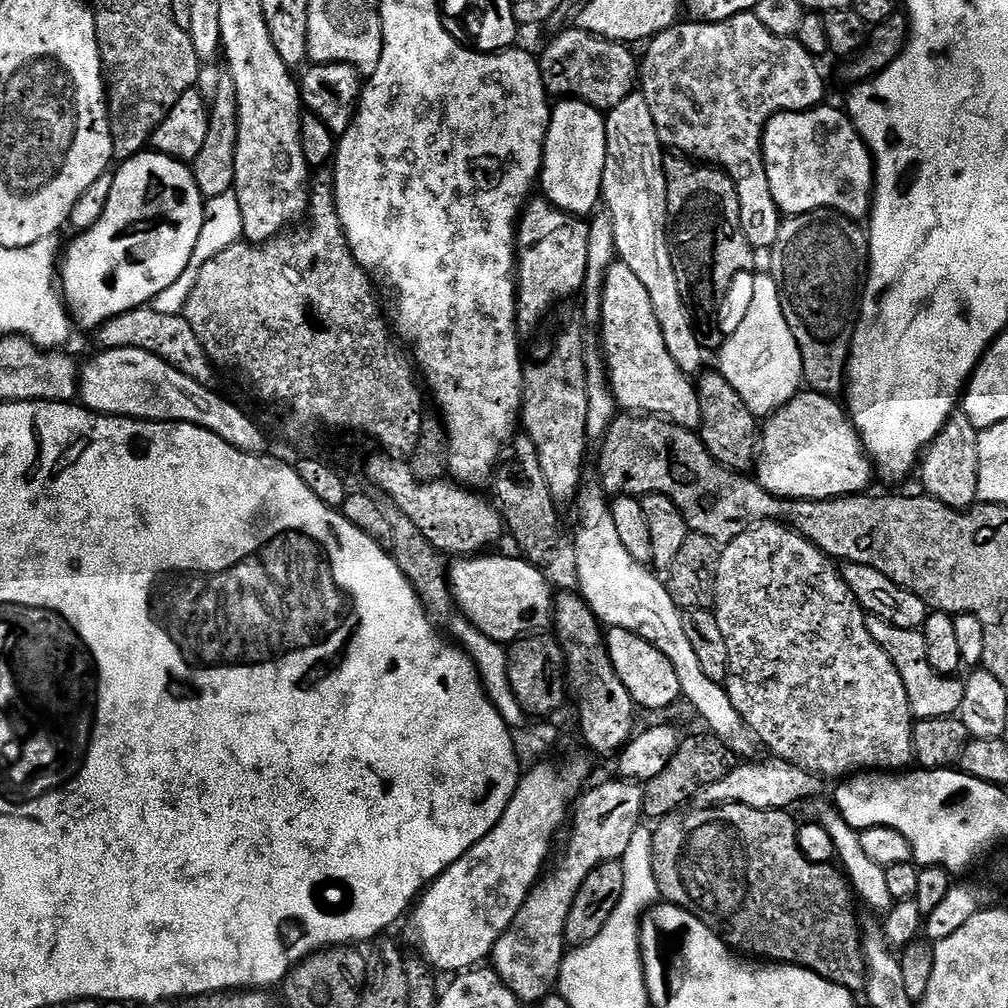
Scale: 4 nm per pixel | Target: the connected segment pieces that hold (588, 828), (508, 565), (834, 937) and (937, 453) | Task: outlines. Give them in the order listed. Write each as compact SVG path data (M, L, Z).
M613 778L597 788L590 788L575 805L570 820L572 833L568 836L568 845L560 861L553 866L552 872L550 868L536 881L522 910L518 910L514 922L492 947L491 967L517 1000L528 1006L534 1006L557 987L560 963L566 955L566 918L570 914L570 906L574 906L574 898L578 898L578 890L582 890L582 882L586 882L586 878L590 878L590 870L600 864L625 859L624 855L636 836L636 827L644 816L644 790L639 783Z
M477 554L467 558L456 558L447 569L447 585L451 591L451 599L455 607L463 612L465 618L486 638L495 640L505 646L529 635L539 633L552 624L554 611L554 589L548 584L543 571L537 565L519 555L492 556L493 554Z
M714 804L692 807L674 812L671 816L664 817L655 825L656 833L652 836L650 855L654 866L654 878L658 882L661 897L667 903L679 908L685 908L690 914L697 916L719 940L723 940L737 954L743 954L748 958L759 958L764 962L792 964L796 968L805 968L838 986L848 988L853 994L859 993L868 978L868 972L864 969L864 955L860 949L858 915L856 916L855 910L852 909L854 893L839 867L832 864L810 862L804 857L798 846L798 834L796 833L798 820L791 816L793 813L782 808L758 810L754 806L742 806L741 804Z
M963 410L952 413L942 430L933 438L922 456L919 465L920 484L927 495L933 496L951 508L966 509L977 503L978 494L978 438L980 432L966 418Z

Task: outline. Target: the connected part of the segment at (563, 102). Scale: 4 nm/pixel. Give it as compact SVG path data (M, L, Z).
M564 98L557 101L548 120L539 179L545 199L572 216L589 217L602 198L600 188L607 153L608 139L605 136L603 113L580 100Z

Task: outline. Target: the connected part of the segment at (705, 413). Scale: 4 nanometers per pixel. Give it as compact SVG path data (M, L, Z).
M720 371L707 372L699 377L701 380L696 384L700 403L700 440L723 468L741 474L751 473L758 455L758 417L748 409L746 402L742 402L742 398L738 398L734 386L726 382Z

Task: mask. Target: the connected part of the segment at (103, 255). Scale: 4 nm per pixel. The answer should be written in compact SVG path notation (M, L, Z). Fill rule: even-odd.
M145 150L130 157L129 160L123 161L119 167L120 169L115 169L114 186L110 186L110 202L106 202L106 210L102 210L102 218L98 218L98 222L94 222L92 228L85 228L76 234L72 240L72 245L69 248L67 245L63 249L62 263L58 268L58 276L62 281L62 299L71 317L79 327L81 324L82 327L89 328L89 330L101 328L110 318L114 318L118 314L126 314L126 310L151 305L152 299L158 294L162 294L162 290L174 286L174 282L178 282L178 278L182 278L182 274L194 254L194 246L198 246L198 234L202 234L202 226L204 225L206 200L200 195L196 180L192 177L191 167L187 163L175 160L173 156L164 156L155 150Z

